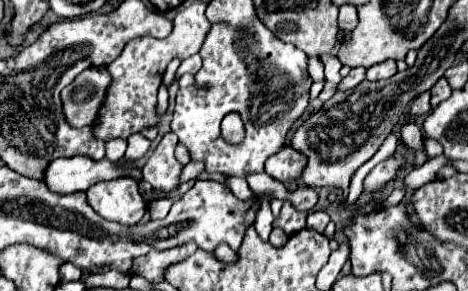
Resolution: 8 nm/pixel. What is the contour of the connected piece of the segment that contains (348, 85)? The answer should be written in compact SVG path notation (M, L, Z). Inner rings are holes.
M355 67L355 69L351 69L349 71L349 75L341 81L341 85L339 85L339 91L347 91L347 89L353 89L353 87L357 87L363 79L365 79L365 67Z

